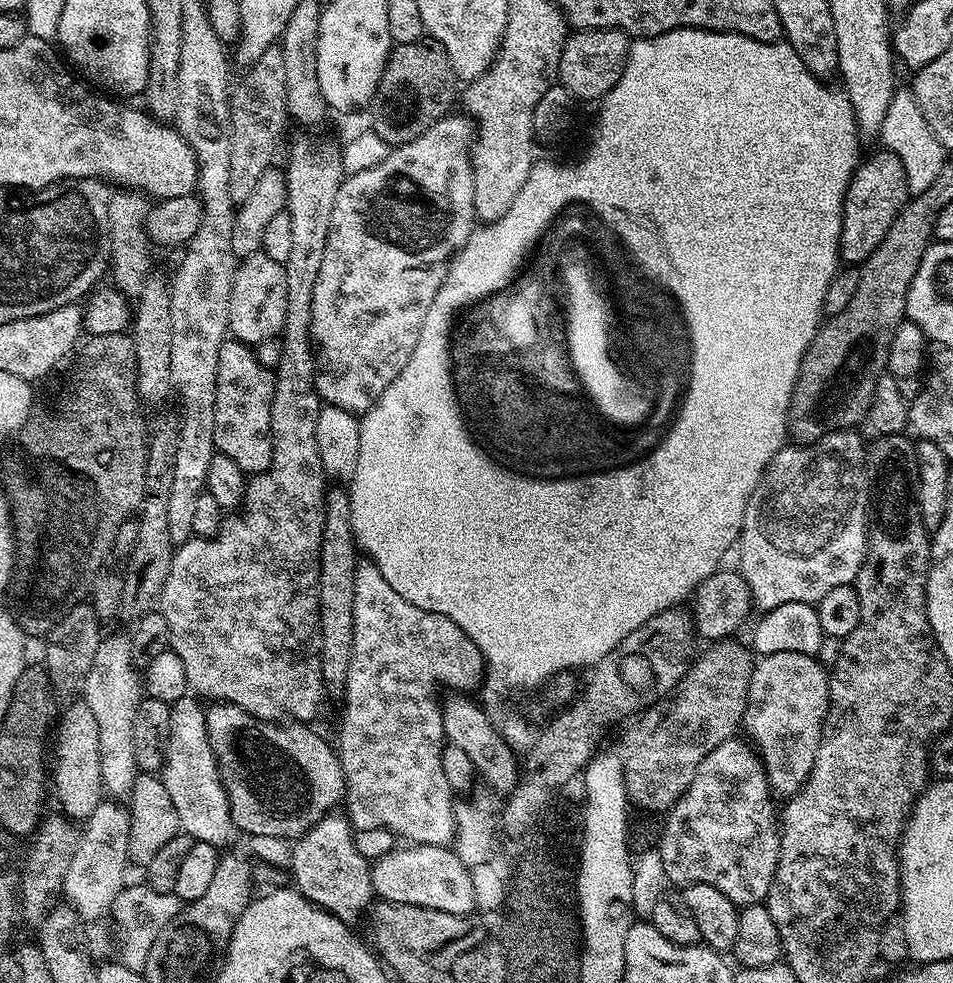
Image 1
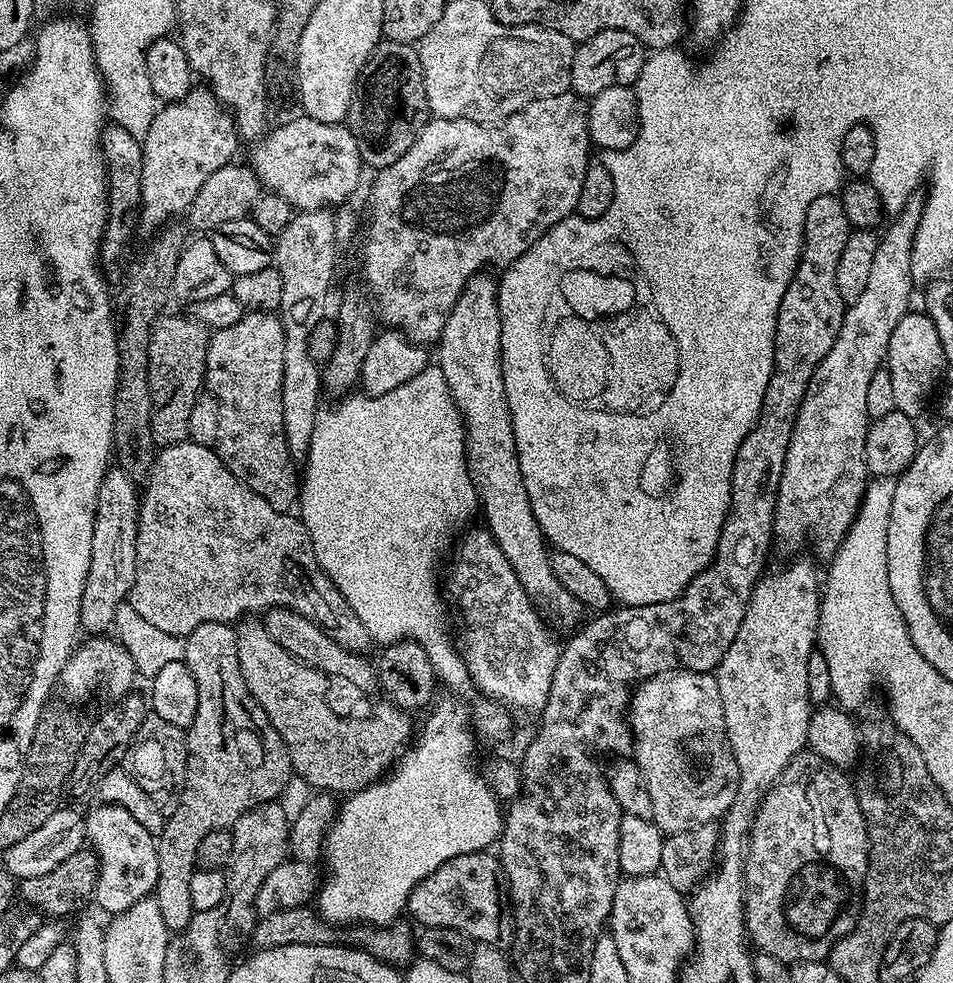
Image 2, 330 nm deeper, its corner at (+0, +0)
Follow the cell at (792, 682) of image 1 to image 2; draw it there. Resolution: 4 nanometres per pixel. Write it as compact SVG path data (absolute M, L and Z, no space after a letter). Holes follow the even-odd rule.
M811 750L799 752L782 770L782 774L768 793L760 798L760 808L756 817L752 819L752 829L748 831L748 843L744 857L744 927L749 941L759 951L778 958L789 966L802 962L814 962L815 960L827 961L828 955L834 950L834 946L849 936L860 921L860 909L864 907L864 883L868 873L868 827L866 818L860 809L860 797L854 784L848 781L849 773L843 768L835 768L830 762L826 762L818 754Z

